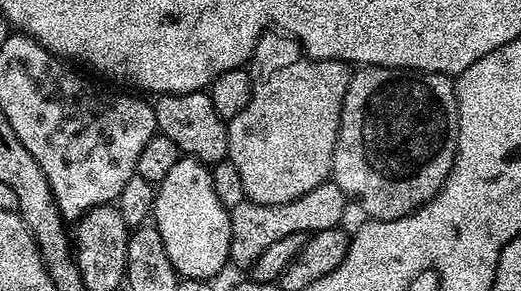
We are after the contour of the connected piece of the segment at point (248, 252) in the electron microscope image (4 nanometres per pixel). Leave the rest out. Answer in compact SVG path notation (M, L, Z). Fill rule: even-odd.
M332 181L320 183L311 193L303 193L295 201L287 201L279 205L259 205L243 202L232 207L229 213L231 225L231 245L229 246L229 263L232 266L248 269L254 261L268 249L274 241L287 237L287 233L312 233L338 226L345 215L347 200L337 184Z

